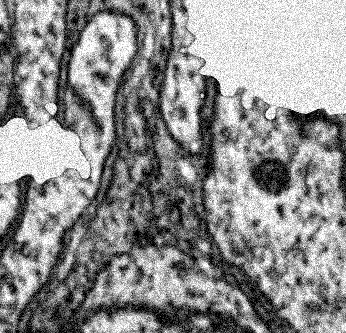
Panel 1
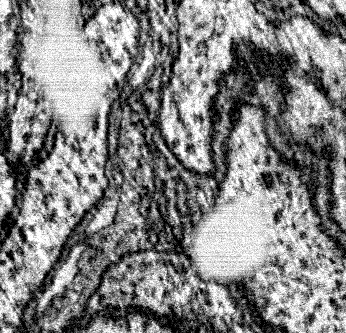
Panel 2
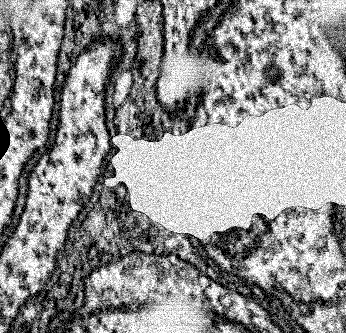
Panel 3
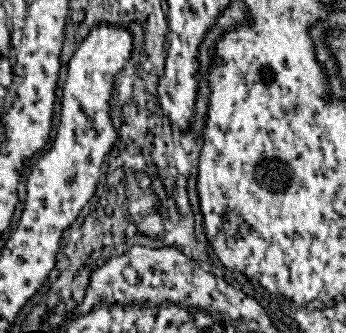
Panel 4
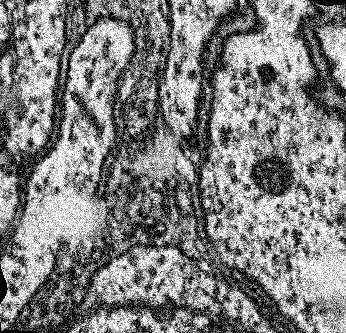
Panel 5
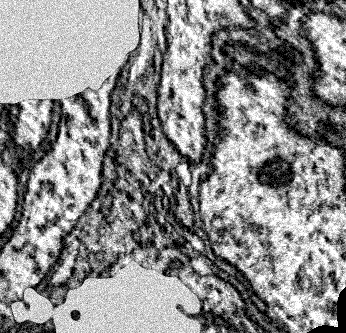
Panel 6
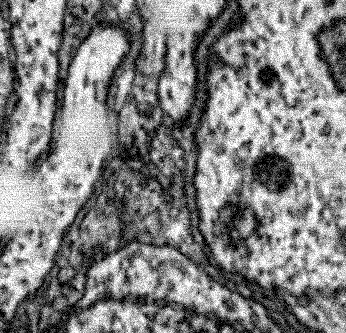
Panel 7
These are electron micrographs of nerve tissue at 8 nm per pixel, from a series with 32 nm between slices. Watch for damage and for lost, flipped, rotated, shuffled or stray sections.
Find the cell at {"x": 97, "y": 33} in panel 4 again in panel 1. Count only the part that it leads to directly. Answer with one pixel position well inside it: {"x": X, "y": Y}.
{"x": 63, "y": 185}

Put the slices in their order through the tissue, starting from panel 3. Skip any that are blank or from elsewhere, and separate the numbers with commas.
3, 7, 4, 5, 1, 6, 2

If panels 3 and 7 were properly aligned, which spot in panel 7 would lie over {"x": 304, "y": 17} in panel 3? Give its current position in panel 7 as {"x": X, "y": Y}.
{"x": 302, "y": 27}

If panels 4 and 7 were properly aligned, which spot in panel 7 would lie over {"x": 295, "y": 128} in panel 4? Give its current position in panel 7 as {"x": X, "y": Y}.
{"x": 294, "y": 124}

